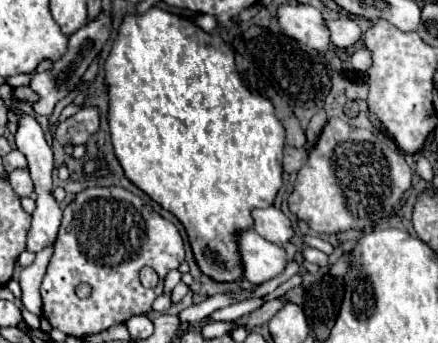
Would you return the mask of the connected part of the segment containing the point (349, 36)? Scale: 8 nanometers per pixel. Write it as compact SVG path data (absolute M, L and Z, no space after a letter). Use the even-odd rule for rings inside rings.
M339 17L339 19L329 19L325 21L325 27L331 33L331 41L337 47L349 49L353 45L357 45L357 41L361 39L361 29L359 25L351 19L351 17Z

